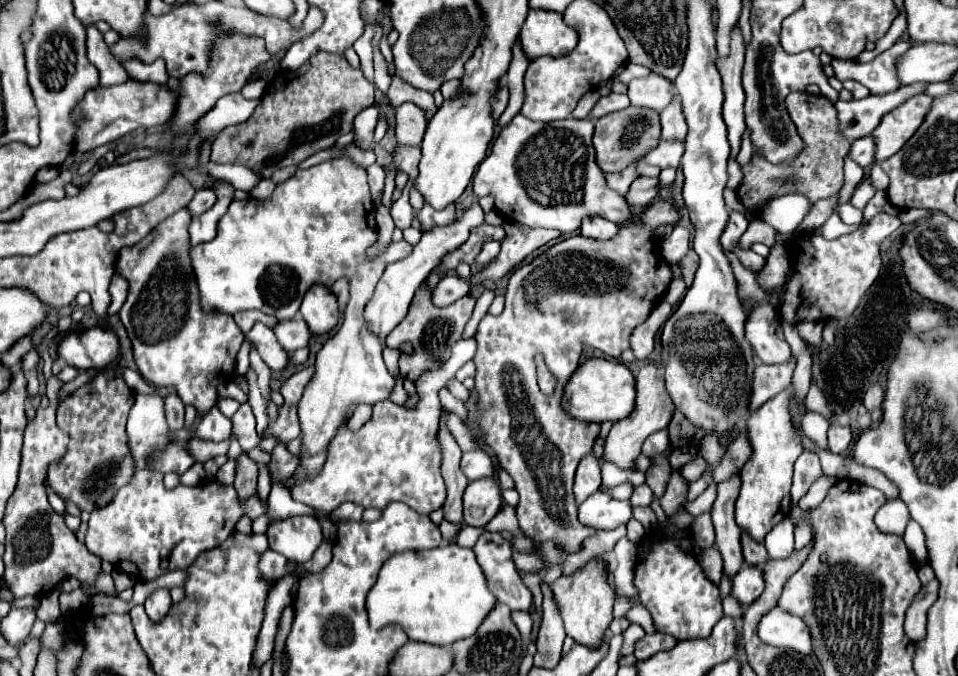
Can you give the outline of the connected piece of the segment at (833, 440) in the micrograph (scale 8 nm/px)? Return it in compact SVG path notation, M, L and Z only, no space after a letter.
M831 425L829 427L829 449L833 453L843 453L851 443L851 429L841 427L841 425Z

